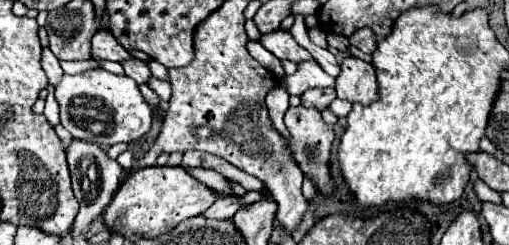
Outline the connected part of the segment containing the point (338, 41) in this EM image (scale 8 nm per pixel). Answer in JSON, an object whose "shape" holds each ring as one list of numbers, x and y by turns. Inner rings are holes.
{"shape":[[329,33,327,35,327,42,329,46,338,49,341,52,348,52,348,46,350,45,348,38,343,35,337,35,335,33]]}

